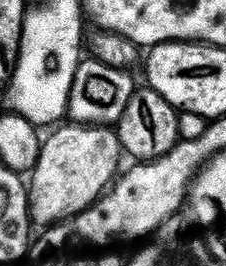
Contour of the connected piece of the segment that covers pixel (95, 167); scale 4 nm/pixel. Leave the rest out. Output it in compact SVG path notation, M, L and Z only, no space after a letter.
M97 125L69 126L59 126L59 131L43 142L38 164L28 179L30 217L43 229L66 221L62 219L73 220L95 206L108 184L115 180L118 162L124 159L122 145L113 130Z

